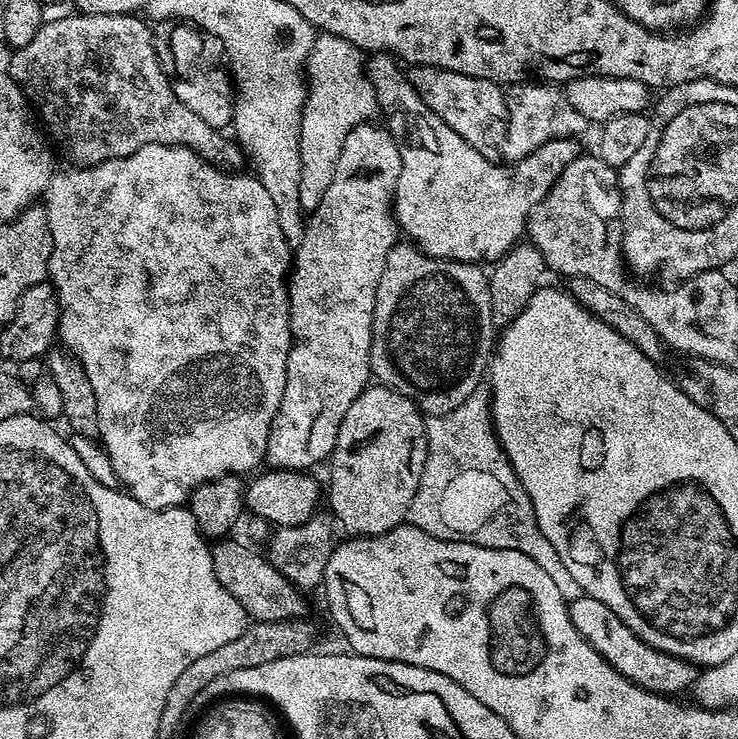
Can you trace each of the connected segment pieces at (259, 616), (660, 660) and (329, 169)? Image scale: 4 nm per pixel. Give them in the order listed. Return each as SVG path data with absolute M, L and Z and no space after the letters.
M222 538L211 545L214 574L231 597L236 597L253 621L282 621L305 615L305 593L295 588L267 557L233 538Z
M582 594L569 603L568 617L570 622L574 622L574 630L578 630L578 634L582 634L582 638L586 638L586 642L590 642L590 646L594 646L594 650L598 650L598 654L618 670L618 674L646 690L675 697L680 694L676 692L687 693L697 678L697 665L662 650L654 650L654 646L642 642L642 638L638 638L638 634L634 634L618 614L614 614L614 610L610 610L606 602L598 602L598 598Z
M320 34L313 39L306 65L306 83L308 97L300 123L302 178L298 178L298 202L305 213L309 213L315 210L318 202L322 202L330 178L334 178L334 166L338 166L338 154L342 154L346 136L354 126L369 123L378 109L374 86L370 86L368 81L365 53L346 42L346 38Z

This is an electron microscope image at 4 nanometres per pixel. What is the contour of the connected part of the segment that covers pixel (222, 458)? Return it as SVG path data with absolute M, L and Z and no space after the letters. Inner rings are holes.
M147 144L147 145L146 145L146 146L142 146L142 147L141 147L141 148L139 148L139 149L138 149L138 150L134 150L134 154L130 154L130 155L129 155L129 156L123 156L123 157L122 157L122 158L114 158L114 159L113 159L113 160L107 160L107 161L106 161L106 162L102 162L102 163L101 163L101 164L89 164L89 165L87 165L87 166L72 166L72 167L69 167L69 169L70 169L70 170L69 170L69 172L60 172L60 171L57 171L57 172L56 172L56 173L55 173L55 175L53 175L53 178L52 178L52 181L51 181L51 182L49 182L49 184L48 184L48 191L47 191L47 193L46 193L46 195L45 195L45 196L44 196L44 197L43 197L43 200L42 200L42 206L43 206L43 208L45 208L45 210L46 210L46 211L47 211L47 212L48 212L48 225L49 225L49 226L50 226L50 238L51 238L51 239L52 239L52 253L51 253L51 254L50 254L50 258L49 258L49 259L48 259L48 280L49 280L49 281L50 281L50 283L51 283L51 285L52 285L52 287L53 287L53 288L55 288L55 290L56 290L56 297L57 297L57 298L58 298L58 302L59 302L59 303L60 303L60 326L59 326L59 329L58 329L58 340L59 340L59 343L60 343L60 344L61 344L61 345L63 345L63 347L65 347L65 348L67 348L67 349L68 349L68 351L70 351L70 352L73 352L73 353L74 353L74 354L75 354L75 355L76 355L76 357L77 357L77 358L78 358L78 362L82 362L82 367L83 367L83 368L85 368L85 370L86 370L86 375L88 375L88 376L89 376L89 378L90 378L90 382L91 382L91 383L92 383L92 385L94 385L94 394L95 394L95 395L96 395L96 396L97 396L97 398L98 398L98 426L99 426L99 427L100 427L100 434L99 434L99 439L100 439L100 440L101 440L101 441L102 441L102 443L103 443L103 445L104 445L104 449L105 449L105 450L107 450L107 451L108 451L108 457L109 457L109 458L110 458L110 462L114 462L114 470L115 470L115 471L116 471L116 476L117 476L117 479L118 479L118 480L119 480L119 483L120 483L120 484L121 484L121 485L123 485L123 487L124 487L124 488L125 488L125 489L126 489L126 491L127 491L127 493L128 493L128 495L130 495L130 496L132 496L132 497L133 497L133 498L134 498L134 499L136 499L136 500L137 500L137 501L138 501L138 502L142 502L142 506L146 506L146 507L147 507L147 508L153 508L153 509L154 509L154 510L158 510L158 511L159 511L159 512L165 512L165 510L166 510L166 509L168 509L168 508L178 508L178 507L181 507L181 506L184 506L184 505L187 505L187 504L188 504L188 503L189 503L189 500L190 500L190 497L191 497L191 495L192 495L192 492L193 492L193 491L194 491L194 490L195 490L195 488L197 488L197 487L198 487L198 486L199 486L199 484L205 484L205 483L206 483L206 482L210 482L210 481L211 481L211 480L213 480L213 479L214 479L214 478L218 478L218 477L219 477L219 476L226 476L226 475L229 475L229 474L245 474L245 473L244 473L244 472L248 472L248 471L249 471L249 472L248 472L248 473L251 473L251 472L252 472L252 471L253 471L253 470L256 470L256 469L252 469L252 470L251 470L251 468L256 468L256 467L258 467L258 466L259 466L259 464L260 464L260 463L261 463L261 464L262 464L262 465L263 465L263 464L264 464L264 463L265 463L265 460L266 460L266 457L267 457L267 455L268 455L268 435L269 435L269 434L270 434L270 430L271 430L271 429L272 429L272 423L273 423L273 422L274 422L274 418L275 418L275 417L276 417L276 415L277 415L277 414L278 414L278 406L279 406L279 405L280 405L280 403L281 403L281 402L282 402L282 390L286 390L286 362L287 362L287 361L288 361L288 355L289 355L289 354L290 354L290 350L291 350L291 349L292 349L292 331L291 331L291 330L290 330L290 322L289 322L289 321L288 321L288 278L289 278L289 275L290 275L290 269L291 269L291 266L292 266L292 262L293 262L293 259L294 259L294 248L293 248L293 245L291 245L291 244L289 244L289 242L288 242L288 239L287 239L287 238L286 238L286 234L282 234L282 226L281 226L281 225L280 225L280 224L279 224L279 222L278 222L278 209L276 209L276 208L275 208L275 207L274 207L274 202L273 202L273 200L271 200L271 199L270 199L270 194L269 194L269 193L268 193L268 192L267 192L267 191L266 191L266 186L262 186L262 182L261 182L261 181L260 181L260 179L259 179L259 178L257 178L257 177L256 177L256 176L255 176L255 175L252 175L252 174L249 174L249 176L240 176L240 175L244 175L244 174L233 174L233 173L232 173L232 172L231 172L231 171L228 171L228 170L221 170L221 169L219 169L219 168L217 168L217 167L216 167L216 165L214 165L214 164L211 164L211 162L209 162L209 161L208 161L208 160L203 160L203 159L202 159L202 157L201 157L201 156L199 156L199 155L198 155L198 154L197 154L197 152L195 152L195 151L194 151L194 150L190 150L190 149L189 149L189 148L183 148L183 147L182 147L182 146L178 146L178 145L177 145L177 144L175 144L175 145L174 145L174 146L162 146L162 145L161 145L161 144Z

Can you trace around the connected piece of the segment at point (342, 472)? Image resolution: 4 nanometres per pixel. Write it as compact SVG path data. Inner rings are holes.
M379 382L365 388L362 394L358 394L350 410L346 410L342 426L338 426L338 442L334 442L334 450L327 465L326 504L332 507L331 515L335 523L339 527L341 524L352 538L381 536L405 523L408 507L418 490L418 482L426 466L427 453L426 417L415 402L409 396L403 396Z

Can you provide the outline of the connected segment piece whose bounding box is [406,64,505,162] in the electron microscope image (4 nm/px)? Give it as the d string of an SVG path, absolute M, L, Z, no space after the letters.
M429 64L409 67L406 75L422 102L426 102L426 106L434 110L434 114L442 118L442 122L446 122L450 130L454 130L454 134L458 134L467 144L477 148L482 158L493 162L501 159L499 150L490 139L490 129L505 115L505 89L501 85L482 78L470 78L454 70L435 68Z

